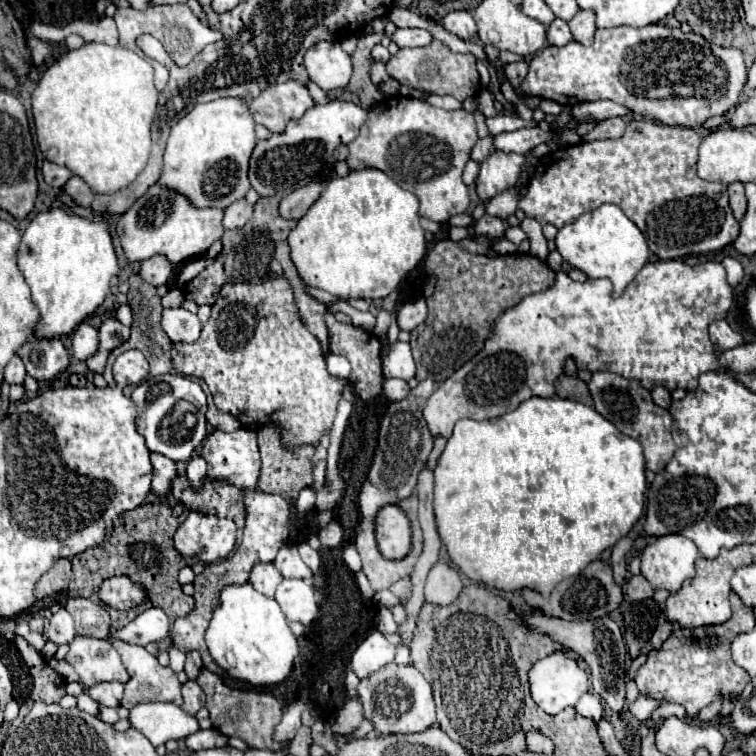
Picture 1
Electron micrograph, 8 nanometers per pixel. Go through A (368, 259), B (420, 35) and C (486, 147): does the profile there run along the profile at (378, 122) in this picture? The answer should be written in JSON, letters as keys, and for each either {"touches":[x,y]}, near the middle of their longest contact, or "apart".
{"A":{"touches":[395,183]},"B":"apart","C":{"touches":[471,148]}}

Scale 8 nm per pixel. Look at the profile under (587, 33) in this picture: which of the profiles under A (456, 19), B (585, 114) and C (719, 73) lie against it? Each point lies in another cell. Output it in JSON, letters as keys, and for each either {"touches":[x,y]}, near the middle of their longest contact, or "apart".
{"A":"apart","B":"apart","C":{"touches":[586,45]}}

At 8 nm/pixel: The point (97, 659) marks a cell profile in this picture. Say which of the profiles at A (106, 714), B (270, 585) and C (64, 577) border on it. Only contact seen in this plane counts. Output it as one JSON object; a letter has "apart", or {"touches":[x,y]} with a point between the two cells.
{"A":"apart","B":"apart","C":"apart"}

